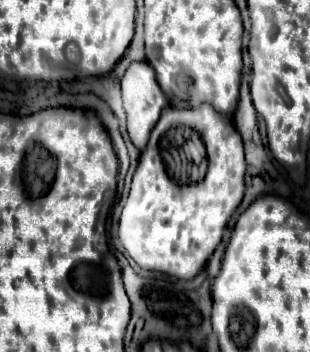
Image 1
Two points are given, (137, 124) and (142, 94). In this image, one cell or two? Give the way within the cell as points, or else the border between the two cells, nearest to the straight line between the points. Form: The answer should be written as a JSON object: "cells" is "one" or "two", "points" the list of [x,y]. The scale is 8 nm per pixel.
{"cells":"one","points":[[136,109]]}

